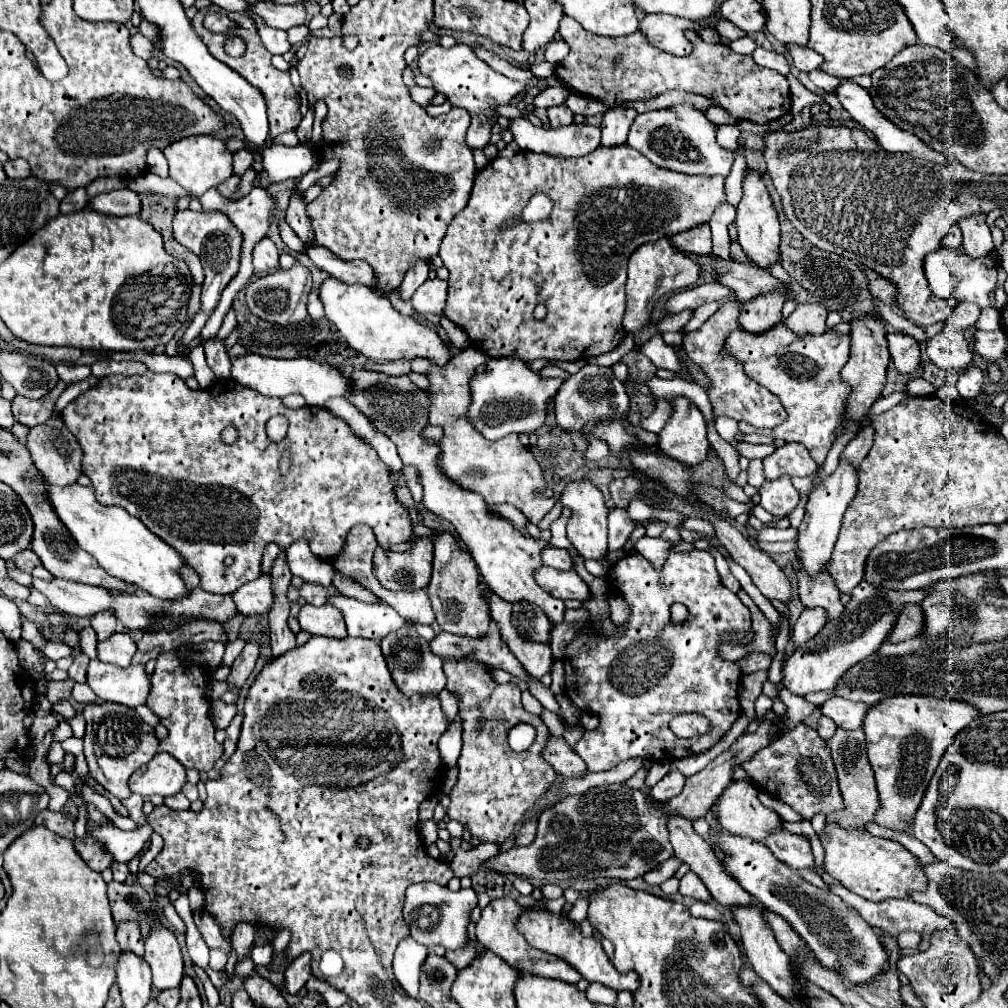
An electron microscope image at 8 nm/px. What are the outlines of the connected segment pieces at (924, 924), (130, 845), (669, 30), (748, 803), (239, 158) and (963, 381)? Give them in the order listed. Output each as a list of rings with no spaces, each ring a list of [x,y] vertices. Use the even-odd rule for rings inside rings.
[[[828,885],[828,887],[830,887],[832,893],[836,893],[838,897],[842,897],[842,899],[846,901],[846,905],[850,905],[852,909],[856,909],[856,911],[860,913],[860,917],[862,917],[868,925],[872,925],[874,929],[878,929],[878,931],[882,931],[882,933],[894,937],[894,939],[896,939],[902,931],[916,931],[916,933],[920,933],[920,935],[924,935],[924,933],[930,935],[930,933],[936,931],[936,929],[952,929],[952,925],[950,925],[950,921],[946,921],[946,917],[938,915],[932,907],[924,907],[924,905],[920,905],[920,903],[914,903],[910,897],[904,897],[904,899],[884,899],[884,901],[874,903],[874,901],[868,901],[868,899],[864,899],[864,897],[854,895],[852,891],[844,889],[842,885]]]
[[[112,823],[112,825],[104,825],[104,829],[100,829],[100,837],[104,837],[104,841],[108,841],[108,851],[114,855],[116,861],[122,861],[122,863],[128,863],[144,847],[144,843],[150,839],[150,835],[152,835],[150,825],[142,825],[134,831],[122,831]]]
[[[644,15],[640,19],[638,31],[642,35],[646,35],[646,39],[666,51],[676,56],[687,56],[692,51],[692,44],[685,37],[686,29],[694,29],[694,31],[702,31],[702,27],[698,27],[696,23],[682,19],[682,17],[672,17],[672,15]]]
[[[732,781],[710,813],[730,833],[740,833],[754,841],[764,841],[768,833],[782,829],[782,817],[760,803],[758,791],[748,781]]]
[[[242,149],[242,151],[236,151],[234,153],[234,175],[242,175],[250,165],[252,165],[252,161],[254,161],[254,157],[252,157],[252,153],[250,151],[246,151],[246,149]]]
[[[970,365],[968,369],[964,369],[964,373],[960,373],[956,387],[964,399],[974,399],[982,391],[984,381],[986,381],[986,373],[980,367]]]

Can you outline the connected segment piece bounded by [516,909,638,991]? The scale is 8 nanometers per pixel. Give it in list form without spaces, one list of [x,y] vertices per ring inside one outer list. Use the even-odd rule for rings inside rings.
[[[524,909],[520,913],[520,917],[516,919],[516,929],[524,935],[524,939],[534,947],[534,949],[540,949],[540,951],[546,951],[546,953],[552,953],[560,959],[564,959],[566,963],[570,963],[572,967],[576,967],[580,971],[580,975],[588,981],[596,981],[596,983],[602,983],[614,991],[634,991],[638,987],[638,977],[636,973],[618,973],[616,967],[610,963],[610,959],[606,957],[600,941],[596,941],[594,937],[584,937],[578,929],[578,925],[562,915],[554,915],[550,911],[544,911],[544,909],[536,909],[536,911],[530,911],[530,909]]]

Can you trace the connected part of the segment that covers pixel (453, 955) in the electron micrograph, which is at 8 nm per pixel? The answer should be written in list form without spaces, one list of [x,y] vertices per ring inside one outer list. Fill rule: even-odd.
[[[472,940],[463,949],[446,950],[445,957],[460,970],[468,966],[475,957],[475,946]]]

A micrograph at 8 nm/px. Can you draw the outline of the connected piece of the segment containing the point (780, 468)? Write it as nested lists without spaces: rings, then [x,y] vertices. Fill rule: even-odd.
[[[786,443],[784,447],[776,449],[770,457],[764,459],[764,475],[766,479],[776,479],[784,473],[790,477],[806,477],[818,469],[818,463],[810,457],[808,449],[802,445]]]

